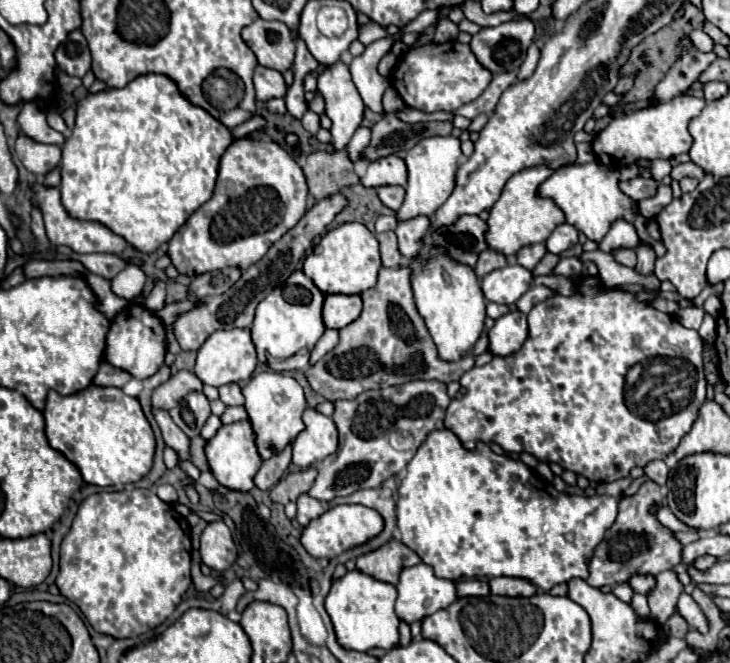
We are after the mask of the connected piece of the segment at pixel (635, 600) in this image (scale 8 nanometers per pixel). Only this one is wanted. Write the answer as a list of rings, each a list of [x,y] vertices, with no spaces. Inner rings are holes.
[[[634,593],[634,597],[632,597],[632,603],[630,603],[630,605],[634,607],[634,611],[636,611],[642,619],[648,619],[648,617],[650,617],[650,609],[648,609],[648,603],[646,603],[646,597],[644,597],[644,595]]]

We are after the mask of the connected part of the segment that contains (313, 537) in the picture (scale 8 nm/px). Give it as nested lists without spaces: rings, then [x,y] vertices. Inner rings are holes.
[[[336,505],[336,507],[328,509],[322,517],[310,521],[302,529],[300,543],[316,559],[334,559],[340,553],[366,543],[370,537],[378,535],[382,531],[382,527],[384,527],[384,521],[382,521],[380,513],[374,509],[368,509],[364,505]]]

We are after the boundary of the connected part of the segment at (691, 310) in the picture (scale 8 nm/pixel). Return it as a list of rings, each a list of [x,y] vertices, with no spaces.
[[[692,305],[680,309],[680,313],[678,313],[678,321],[688,329],[698,329],[702,323],[702,317],[704,317],[704,309],[692,307]]]

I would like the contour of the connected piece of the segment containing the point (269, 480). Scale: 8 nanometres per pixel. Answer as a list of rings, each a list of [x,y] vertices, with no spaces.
[[[292,443],[286,445],[286,449],[282,449],[282,453],[276,453],[274,457],[270,457],[270,461],[262,463],[258,475],[254,477],[256,487],[260,487],[264,491],[272,489],[278,483],[278,479],[284,475],[284,471],[288,469],[290,461],[292,461]]]

